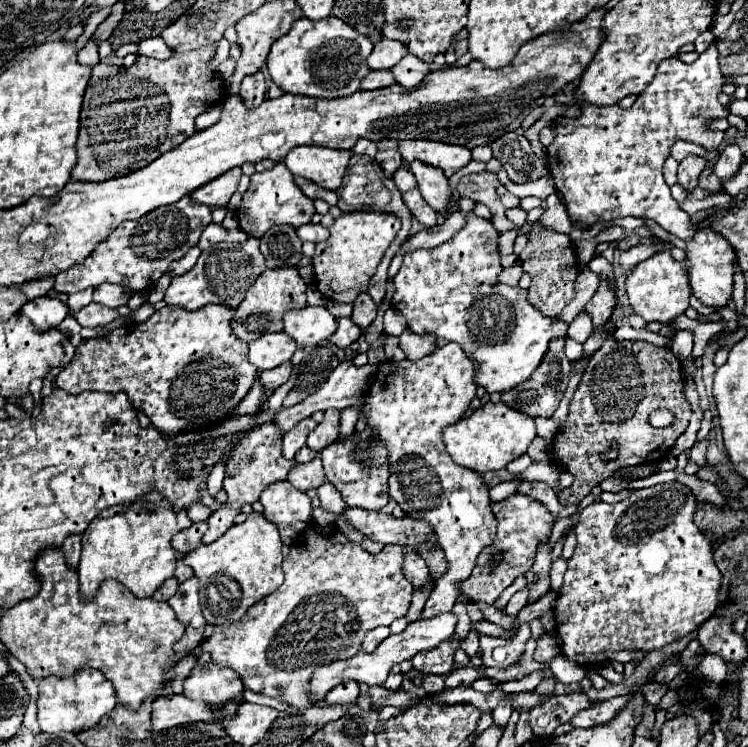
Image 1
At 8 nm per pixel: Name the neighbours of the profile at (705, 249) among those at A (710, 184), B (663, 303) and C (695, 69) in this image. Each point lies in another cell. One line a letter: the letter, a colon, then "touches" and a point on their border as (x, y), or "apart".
A: apart
B: touches (688, 280)
C: touches (691, 235)

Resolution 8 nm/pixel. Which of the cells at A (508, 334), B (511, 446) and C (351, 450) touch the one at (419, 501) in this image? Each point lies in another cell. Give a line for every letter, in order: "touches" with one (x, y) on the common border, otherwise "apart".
A: touches (465, 354)
B: touches (449, 454)
C: touches (387, 458)

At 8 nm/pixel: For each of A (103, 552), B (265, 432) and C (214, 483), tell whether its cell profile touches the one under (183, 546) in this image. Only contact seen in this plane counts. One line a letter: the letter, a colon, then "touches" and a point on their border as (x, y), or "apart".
A: touches (178, 532)
B: touches (204, 532)
C: apart

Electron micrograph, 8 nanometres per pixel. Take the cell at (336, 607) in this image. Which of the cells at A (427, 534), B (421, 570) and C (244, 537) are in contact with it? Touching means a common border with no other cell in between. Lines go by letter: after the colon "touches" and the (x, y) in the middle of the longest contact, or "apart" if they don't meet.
A: touches (394, 543)
B: touches (407, 580)
C: touches (259, 599)

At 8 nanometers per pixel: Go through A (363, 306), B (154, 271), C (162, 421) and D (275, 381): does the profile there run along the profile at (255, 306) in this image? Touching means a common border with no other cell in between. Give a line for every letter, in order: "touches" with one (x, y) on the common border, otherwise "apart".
A: apart
B: apart
C: touches (233, 329)
D: apart

